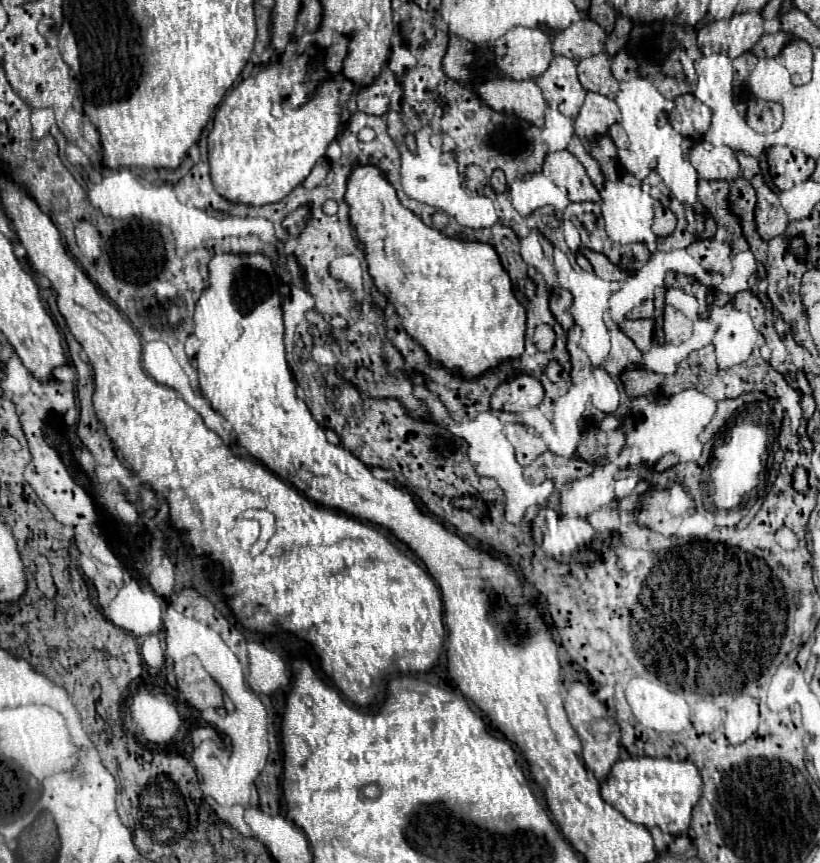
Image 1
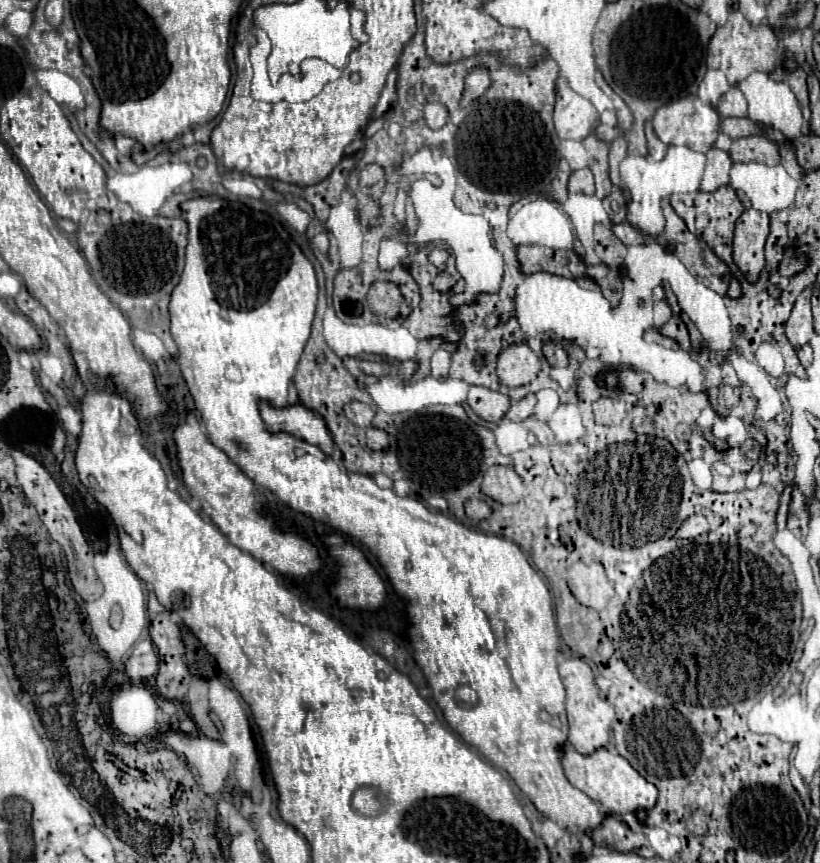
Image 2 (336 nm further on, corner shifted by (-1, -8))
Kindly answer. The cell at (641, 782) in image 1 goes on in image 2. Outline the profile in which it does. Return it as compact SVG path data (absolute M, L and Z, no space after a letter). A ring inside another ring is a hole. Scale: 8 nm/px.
M566 749L562 757L562 767L568 781L586 793L590 799L598 801L608 814L638 813L648 811L658 801L658 789L654 783L646 781L622 755L608 749L598 749L592 755L580 755L574 749Z

